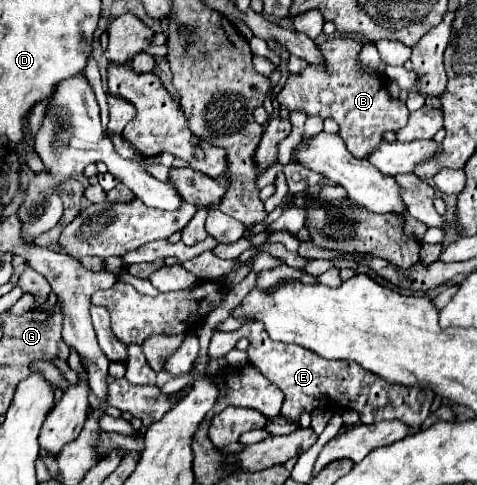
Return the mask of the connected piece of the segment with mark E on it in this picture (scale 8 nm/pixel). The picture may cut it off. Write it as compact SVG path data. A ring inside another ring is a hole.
M262 321L244 323L238 331L230 331L230 333L216 331L212 335L208 355L210 357L226 355L234 347L234 341L242 337L250 341L248 355L250 355L252 365L256 365L266 379L270 379L276 387L284 391L286 397L282 405L282 415L290 421L298 421L302 411L312 411L314 407L344 407L344 409L356 411L362 423L376 423L382 419L400 419L408 423L412 431L418 431L422 421L430 413L430 405L434 399L434 393L430 393L430 389L390 385L382 381L378 375L350 361L328 361L298 345L272 341Z

